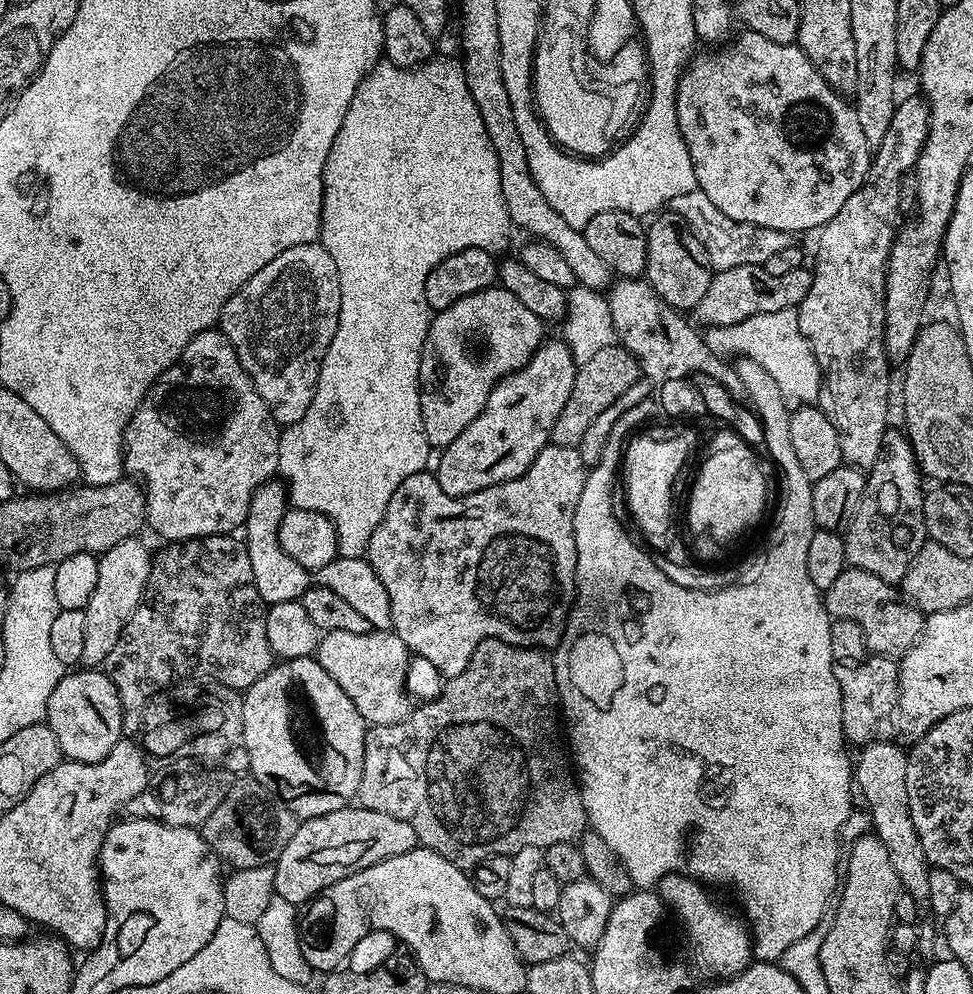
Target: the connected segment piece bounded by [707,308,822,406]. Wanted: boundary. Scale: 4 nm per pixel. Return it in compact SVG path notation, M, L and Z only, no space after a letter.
M796 308L774 310L774 314L754 314L754 318L746 318L734 326L711 329L707 342L710 350L719 356L728 358L731 352L736 352L737 357L745 356L758 362L758 366L762 366L762 370L774 378L788 405L812 406L819 401L822 383L820 367L810 342L802 334Z

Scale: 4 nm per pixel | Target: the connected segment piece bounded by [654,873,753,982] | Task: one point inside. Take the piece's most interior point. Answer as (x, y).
(718, 943)

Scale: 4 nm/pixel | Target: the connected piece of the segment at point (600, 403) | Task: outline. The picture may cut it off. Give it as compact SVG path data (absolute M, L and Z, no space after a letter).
M616 342L595 354L590 362L579 365L574 378L574 390L570 390L570 398L566 398L566 406L562 406L558 422L554 422L551 443L579 448L582 434L586 434L586 426L590 426L590 422L594 422L594 418L598 418L606 406L622 398L622 394L626 394L626 390L630 390L630 386L634 386L634 382L641 376L642 368L636 357Z

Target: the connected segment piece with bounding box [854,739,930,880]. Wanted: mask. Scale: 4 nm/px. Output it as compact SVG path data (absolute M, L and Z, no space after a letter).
M887 739L875 740L872 744L865 744L859 749L860 757L854 760L854 788L864 799L863 807L866 809L870 821L871 831L886 846L890 856L890 866L894 868L894 874L901 878L922 878L928 876L930 865L922 854L922 842L918 838L918 830L914 830L914 822L910 818L910 806L906 798L906 762L907 751L896 744L888 744Z

